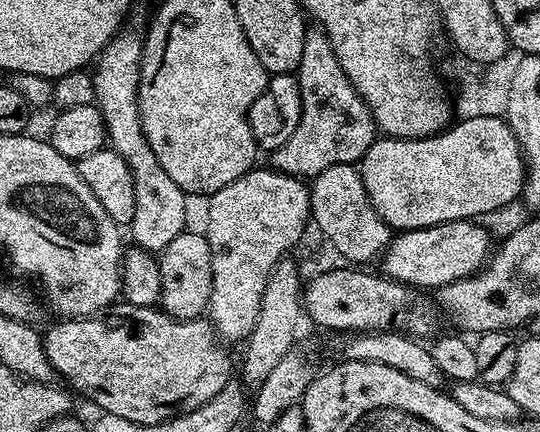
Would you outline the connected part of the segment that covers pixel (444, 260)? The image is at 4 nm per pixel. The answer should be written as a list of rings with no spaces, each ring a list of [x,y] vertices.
[[[473,219],[468,221],[444,221],[435,227],[407,229],[398,232],[385,248],[385,252],[379,261],[379,269],[384,276],[390,277],[392,281],[412,285],[418,291],[426,291],[425,289],[436,291],[447,283],[455,283],[459,279],[470,277],[484,266],[490,256],[489,233],[481,226],[481,223]]]

